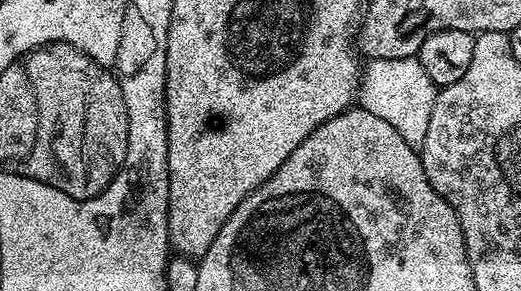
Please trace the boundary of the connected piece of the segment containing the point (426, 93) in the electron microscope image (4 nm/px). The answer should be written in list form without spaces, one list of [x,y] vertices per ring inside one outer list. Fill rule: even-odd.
[[[374,58],[361,71],[359,106],[367,112],[375,112],[379,120],[387,120],[407,144],[419,148],[427,140],[427,124],[431,124],[431,108],[437,99],[439,87],[427,76],[423,64],[417,58],[383,60]]]

